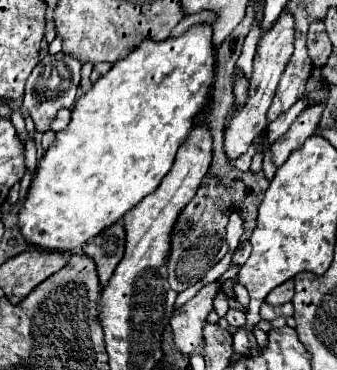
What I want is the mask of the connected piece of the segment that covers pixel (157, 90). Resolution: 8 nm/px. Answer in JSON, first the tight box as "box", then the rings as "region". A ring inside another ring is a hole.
{"box":[18,23,214,251],"region":[[[202,23],[190,27],[178,39],[160,43],[144,41],[102,75],[92,89],[76,101],[68,127],[56,133],[54,143],[36,167],[24,205],[18,211],[18,229],[22,237],[42,251],[72,251],[114,225],[146,195],[156,191],[174,163],[176,149],[192,129],[194,117],[208,103],[214,63],[212,27]]]}

